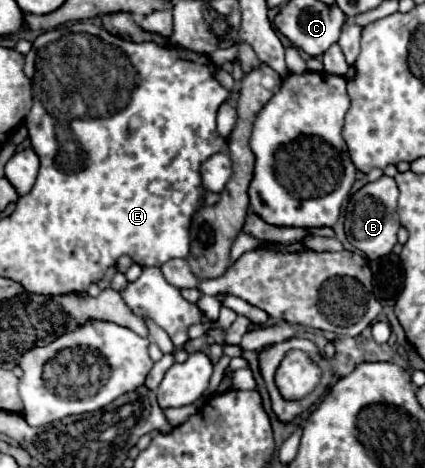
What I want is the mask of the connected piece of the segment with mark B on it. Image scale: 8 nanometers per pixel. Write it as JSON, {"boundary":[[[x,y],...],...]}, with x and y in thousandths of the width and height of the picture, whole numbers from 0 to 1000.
{"boundary":[[[899,374],[880,391],[861,391],[847,408],[838,408],[814,442],[814,511],[847,532],[866,553],[904,549],[922,536],[922,528],[936,519],[932,494],[941,485],[936,459],[932,459],[932,434],[936,434],[936,400],[922,378]]]}

